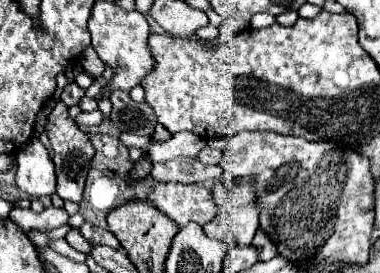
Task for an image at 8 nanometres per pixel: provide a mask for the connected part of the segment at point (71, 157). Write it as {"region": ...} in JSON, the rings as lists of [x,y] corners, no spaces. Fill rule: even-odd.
{"region":[[[60,101],[56,104],[54,110],[48,116],[48,122],[44,126],[50,144],[54,148],[54,164],[56,164],[56,194],[62,200],[70,202],[80,202],[82,192],[84,192],[84,182],[86,182],[86,172],[90,168],[90,160],[94,156],[94,148],[88,140],[88,136],[78,128],[74,118],[68,116],[66,104]]]}

